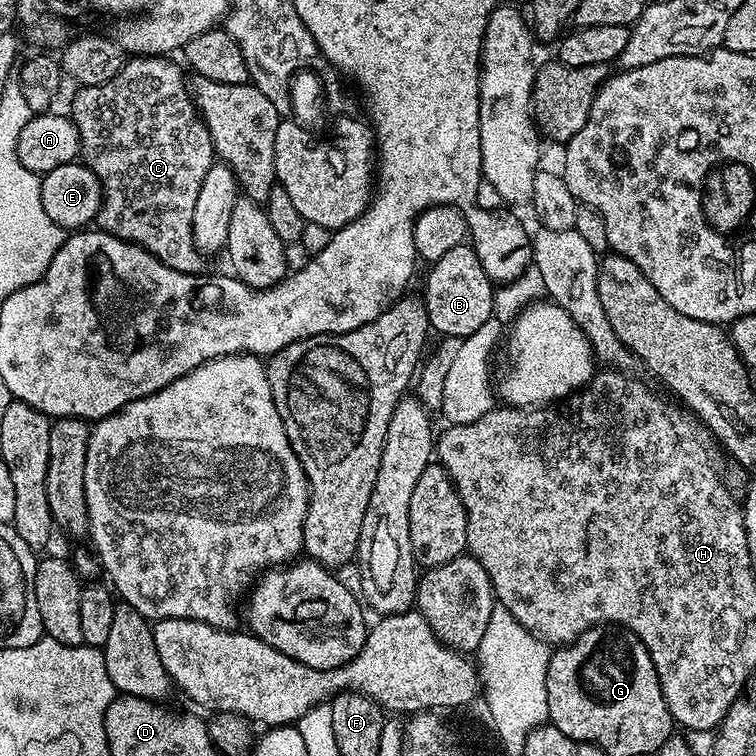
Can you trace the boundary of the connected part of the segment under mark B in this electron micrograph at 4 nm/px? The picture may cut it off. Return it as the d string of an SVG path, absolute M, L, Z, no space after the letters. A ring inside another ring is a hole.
M465 242L454 246L442 258L431 265L428 281L424 284L422 299L428 311L428 323L433 333L440 332L441 337L459 336L461 338L474 334L478 326L493 319L492 298L494 283L482 268L473 245Z

